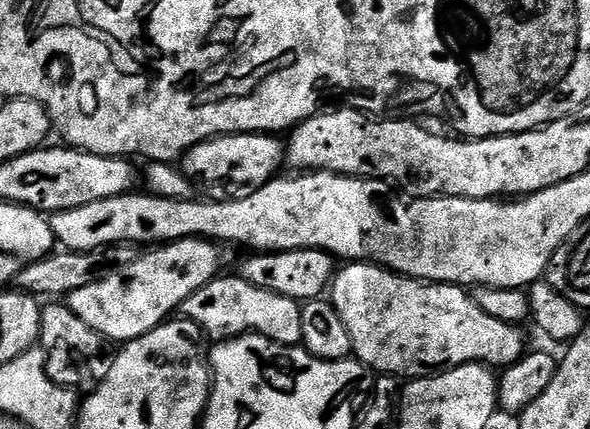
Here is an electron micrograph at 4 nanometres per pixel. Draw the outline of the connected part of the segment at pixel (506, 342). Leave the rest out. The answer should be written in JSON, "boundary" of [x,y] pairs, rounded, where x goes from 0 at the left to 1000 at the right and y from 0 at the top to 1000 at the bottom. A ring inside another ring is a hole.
{"boundary":[[[592,611],[583,622],[566,641],[561,706],[575,741],[581,741],[588,779],[595,779],[598,830],[634,869],[719,881],[778,848],[820,848],[849,862],[881,839],[893,818],[885,767],[875,755],[846,751],[832,732],[819,732],[786,669],[702,653],[624,611]]]}

